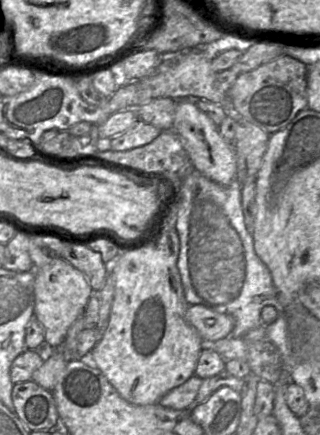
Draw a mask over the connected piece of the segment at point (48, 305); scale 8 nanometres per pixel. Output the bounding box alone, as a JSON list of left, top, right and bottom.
[34,258,94,347]

